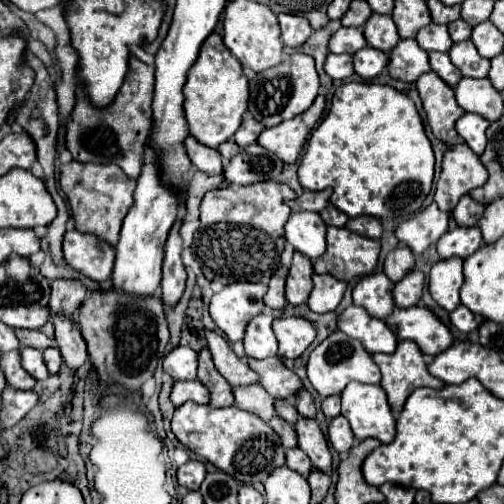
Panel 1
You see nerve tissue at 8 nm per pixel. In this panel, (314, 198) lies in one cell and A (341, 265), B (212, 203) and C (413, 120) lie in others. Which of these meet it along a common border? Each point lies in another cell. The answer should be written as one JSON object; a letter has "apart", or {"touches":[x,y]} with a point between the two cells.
{"A":"apart","B":{"touches":[287,204]},"C":{"touches":[322,189]}}

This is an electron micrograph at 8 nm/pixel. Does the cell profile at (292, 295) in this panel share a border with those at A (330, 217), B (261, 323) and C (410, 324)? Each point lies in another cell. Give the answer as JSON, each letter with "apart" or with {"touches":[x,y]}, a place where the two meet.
{"A":"apart","B":"apart","C":"apart"}

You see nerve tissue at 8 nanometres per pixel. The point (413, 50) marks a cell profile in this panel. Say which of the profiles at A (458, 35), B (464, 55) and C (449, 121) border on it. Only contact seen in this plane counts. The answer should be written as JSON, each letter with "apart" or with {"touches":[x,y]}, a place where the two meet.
{"A":"apart","B":"apart","C":{"touches":[421,75]}}

